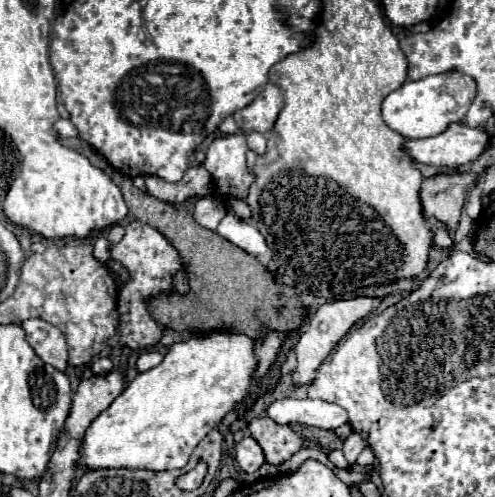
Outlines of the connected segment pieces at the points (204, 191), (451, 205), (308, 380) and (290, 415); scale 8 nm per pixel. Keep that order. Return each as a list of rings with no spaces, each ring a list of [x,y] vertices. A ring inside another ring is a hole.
[[[202,164],[190,166],[180,182],[166,182],[158,176],[146,176],[146,186],[148,194],[156,196],[158,200],[164,202],[184,202],[194,196],[208,196],[208,186],[210,186],[210,174]]]
[[[456,168],[450,174],[436,174],[432,178],[424,178],[420,190],[424,218],[434,216],[442,224],[446,224],[448,230],[456,230],[462,206],[476,182],[478,176],[462,168]]]
[[[358,296],[352,300],[334,300],[334,302],[326,302],[322,304],[312,318],[308,320],[308,328],[300,334],[298,344],[294,346],[294,354],[296,354],[296,370],[292,372],[292,384],[294,386],[304,386],[304,384],[312,384],[318,372],[318,366],[324,362],[324,358],[332,352],[332,348],[338,344],[338,340],[350,330],[350,326],[354,322],[358,322],[360,318],[368,316],[370,312],[374,312],[378,308],[378,304],[384,298],[374,298],[374,296]]]
[[[284,398],[276,400],[268,406],[268,416],[278,424],[306,424],[316,426],[324,430],[334,430],[348,422],[346,410],[342,410],[338,404],[326,402],[326,400],[296,400],[296,398]]]

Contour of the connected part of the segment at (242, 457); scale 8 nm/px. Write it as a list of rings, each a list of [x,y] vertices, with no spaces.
[[[244,436],[240,444],[236,444],[236,460],[246,474],[254,474],[264,464],[264,452],[260,444],[252,436]]]

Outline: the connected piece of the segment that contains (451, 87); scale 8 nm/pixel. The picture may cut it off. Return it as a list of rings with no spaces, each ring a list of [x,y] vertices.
[[[460,72],[426,76],[422,80],[406,80],[398,90],[390,92],[382,102],[384,122],[404,138],[428,138],[440,134],[452,122],[460,122],[476,94],[476,82]]]

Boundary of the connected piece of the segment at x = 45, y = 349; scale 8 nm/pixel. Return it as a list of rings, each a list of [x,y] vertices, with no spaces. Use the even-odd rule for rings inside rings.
[[[40,318],[26,320],[22,324],[22,328],[26,330],[26,340],[34,348],[34,352],[46,364],[64,372],[66,366],[68,366],[68,352],[66,352],[64,334],[56,326],[48,324]]]

